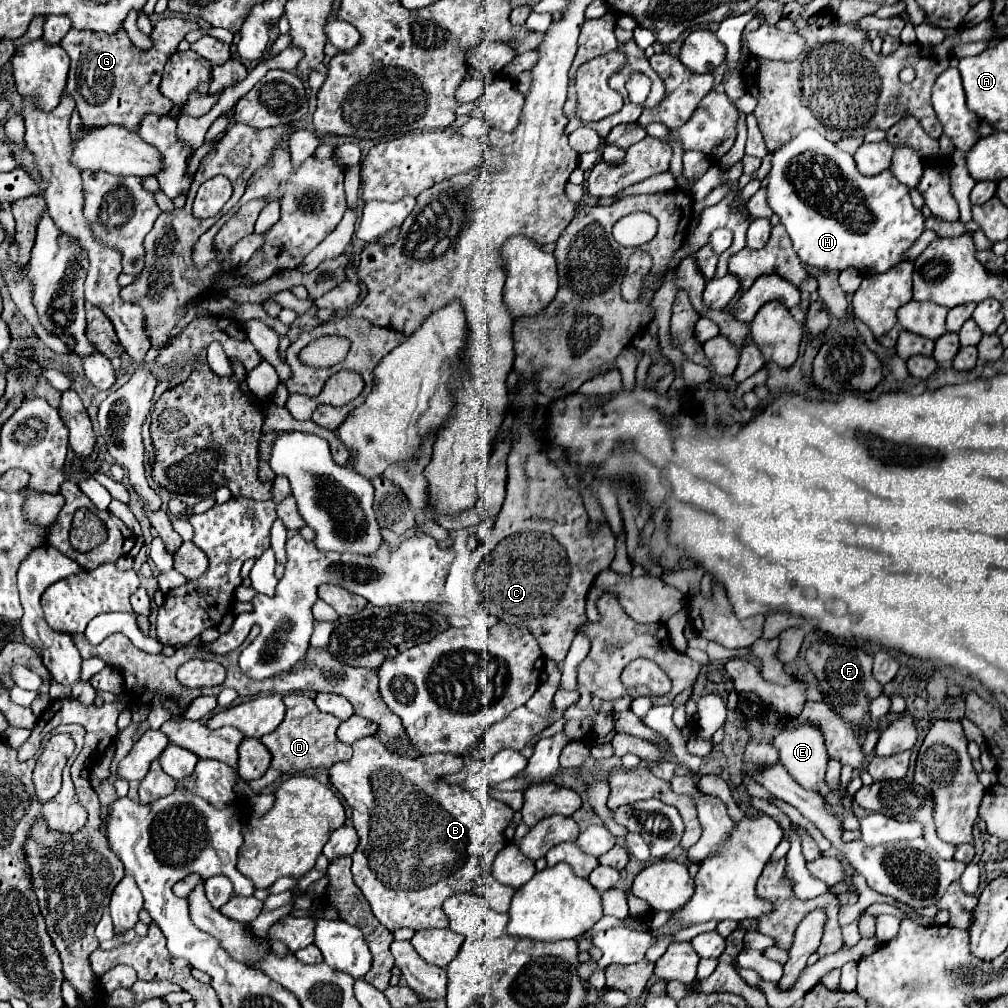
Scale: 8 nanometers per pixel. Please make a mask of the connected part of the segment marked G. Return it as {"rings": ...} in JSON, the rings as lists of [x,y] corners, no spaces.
{"rings":[[[160,18],[152,30],[154,48],[148,52],[138,50],[126,30],[120,30],[116,36],[108,36],[104,32],[90,30],[70,30],[60,46],[70,56],[70,74],[66,84],[66,94],[74,98],[76,112],[80,114],[84,126],[108,126],[116,124],[136,132],[140,126],[140,116],[144,112],[168,114],[172,110],[172,102],[164,98],[158,90],[162,80],[164,64],[168,56],[176,52],[180,40],[192,30],[198,30],[196,22],[188,22],[182,18]]]}

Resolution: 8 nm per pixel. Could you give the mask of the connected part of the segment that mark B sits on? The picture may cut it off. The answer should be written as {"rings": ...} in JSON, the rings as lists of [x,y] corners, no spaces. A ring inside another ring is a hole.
{"rings":[[[376,736],[360,738],[352,744],[352,758],[328,766],[330,784],[344,796],[352,810],[352,824],[358,832],[358,846],[352,854],[352,878],[362,894],[368,898],[374,916],[390,930],[398,928],[446,928],[448,918],[442,912],[442,902],[456,892],[472,892],[488,900],[494,912],[508,912],[514,888],[500,884],[492,876],[492,860],[504,848],[504,830],[510,824],[514,810],[488,798],[476,798],[460,786],[452,786],[442,778],[464,768],[464,758],[452,754],[426,754],[420,758],[406,758],[386,752]]]}

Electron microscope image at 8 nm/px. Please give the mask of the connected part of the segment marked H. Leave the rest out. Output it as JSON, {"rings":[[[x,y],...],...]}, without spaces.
{"rings":[[[804,130],[780,146],[772,154],[772,168],[768,172],[768,206],[780,216],[788,230],[794,250],[804,266],[818,270],[856,268],[862,274],[886,272],[902,260],[902,254],[924,232],[924,216],[912,206],[910,190],[900,184],[888,170],[876,176],[862,176],[848,152],[836,148],[816,130]]]}

